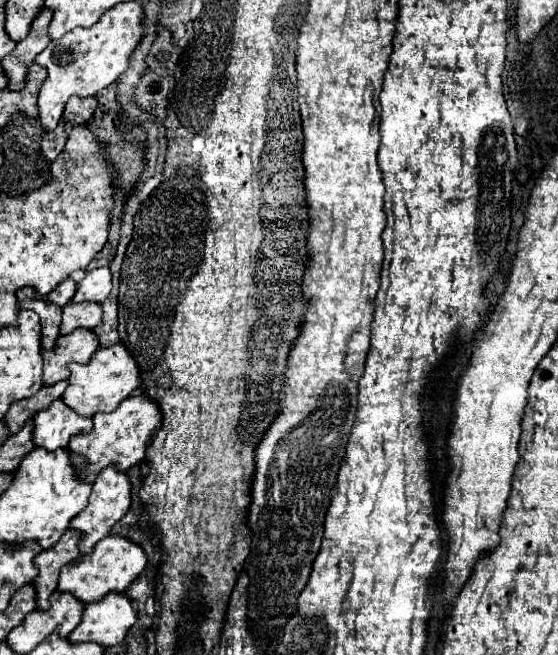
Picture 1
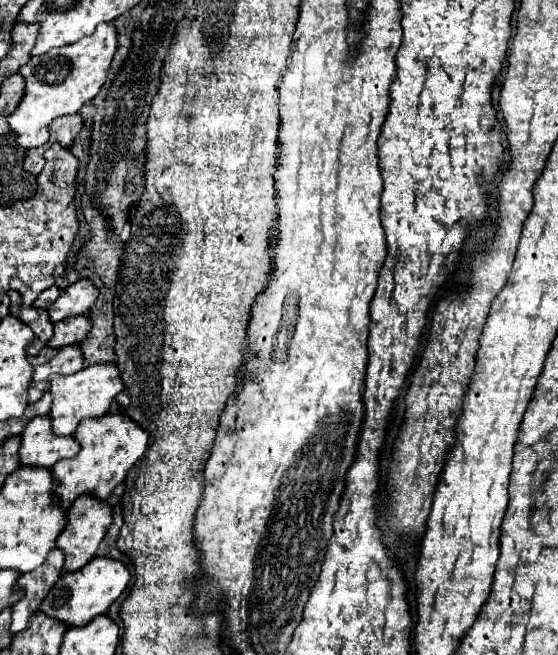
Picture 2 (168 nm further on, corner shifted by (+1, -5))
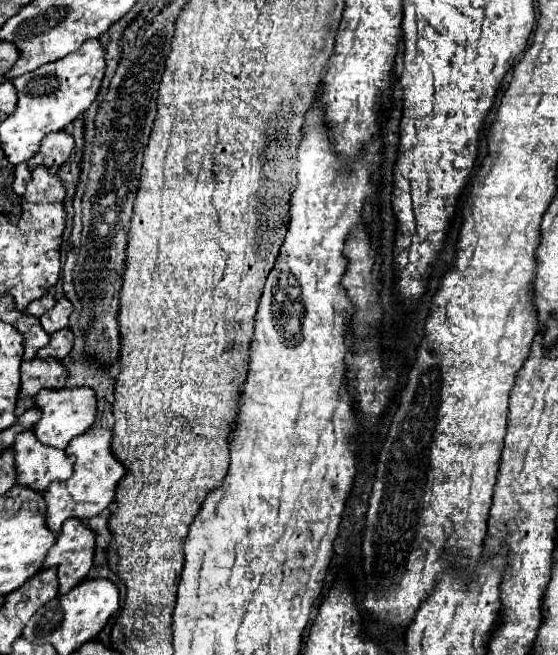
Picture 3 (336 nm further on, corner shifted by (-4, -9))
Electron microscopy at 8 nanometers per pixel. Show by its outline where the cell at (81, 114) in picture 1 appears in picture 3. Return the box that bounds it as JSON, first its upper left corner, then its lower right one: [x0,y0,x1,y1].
[38,133,74,167]

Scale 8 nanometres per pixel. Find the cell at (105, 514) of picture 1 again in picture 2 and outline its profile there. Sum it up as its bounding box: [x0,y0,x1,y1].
[57,493,113,571]

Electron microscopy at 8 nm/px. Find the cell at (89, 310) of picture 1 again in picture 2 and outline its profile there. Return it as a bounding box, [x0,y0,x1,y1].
[49,315,93,349]

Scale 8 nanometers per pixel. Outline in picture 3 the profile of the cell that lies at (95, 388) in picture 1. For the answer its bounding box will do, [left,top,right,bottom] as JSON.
[32,387,96,449]

